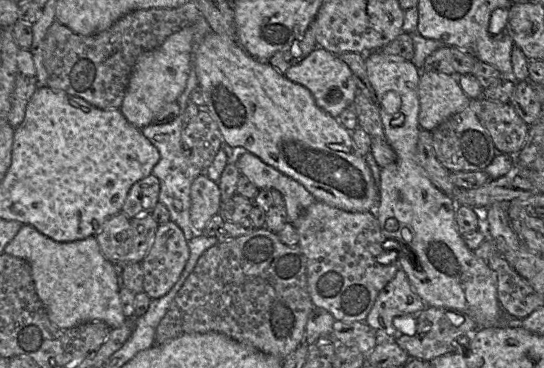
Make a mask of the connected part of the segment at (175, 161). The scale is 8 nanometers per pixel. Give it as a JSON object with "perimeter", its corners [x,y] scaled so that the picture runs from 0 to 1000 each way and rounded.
{"perimeter":[[[327,315],[316,332],[305,337],[279,332],[257,353],[294,416],[294,432],[278,467],[294,495],[290,549],[305,560],[313,579],[313,598],[331,617],[342,652],[347,655],[362,636],[371,636],[357,625],[349,598],[349,511],[355,489],[373,470],[373,462],[355,448],[336,416],[333,361],[338,345],[335,321]]]}

